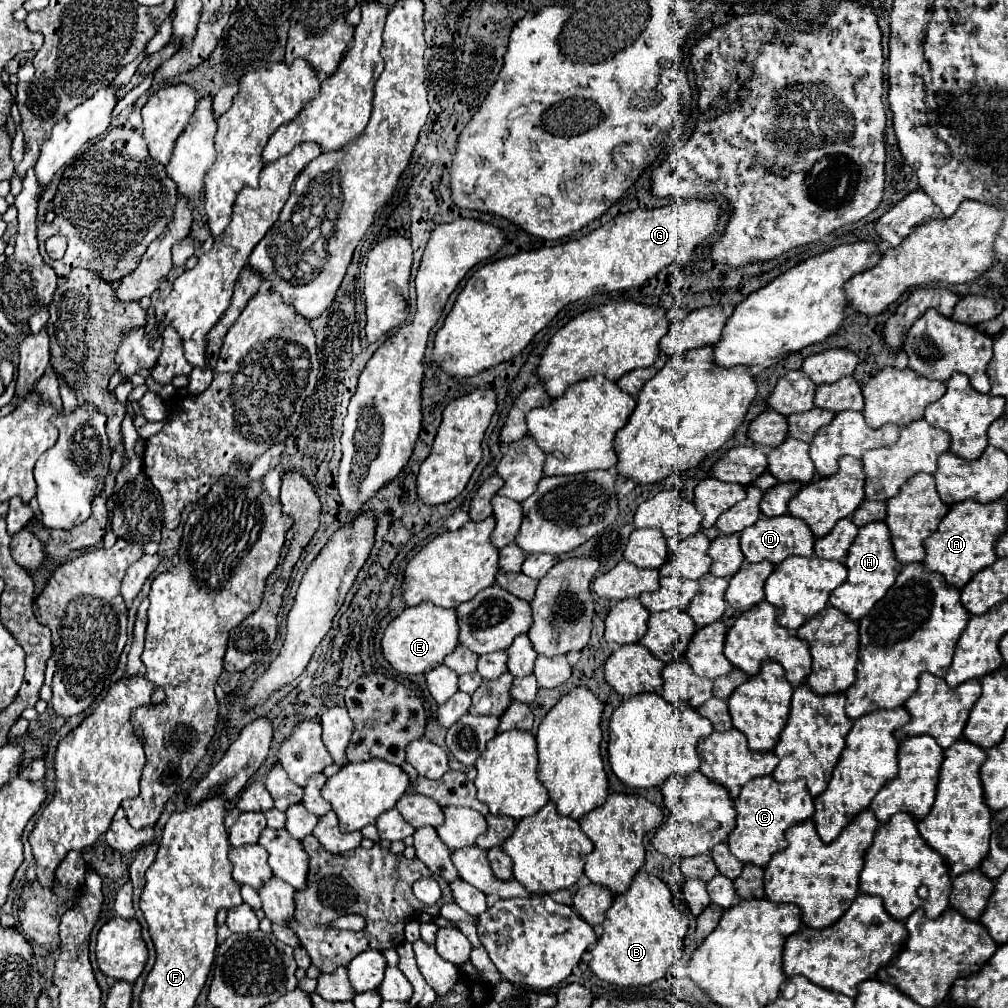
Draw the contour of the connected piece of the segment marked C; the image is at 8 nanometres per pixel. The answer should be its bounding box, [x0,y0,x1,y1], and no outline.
[727,776,815,868]

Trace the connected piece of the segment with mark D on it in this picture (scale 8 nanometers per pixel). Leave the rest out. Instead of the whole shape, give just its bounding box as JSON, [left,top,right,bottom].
[739,514,815,564]

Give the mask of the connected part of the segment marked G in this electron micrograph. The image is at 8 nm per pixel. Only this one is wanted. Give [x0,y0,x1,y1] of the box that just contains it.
[433,200,721,378]

